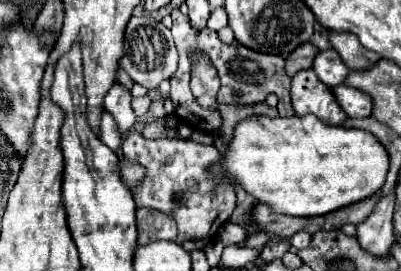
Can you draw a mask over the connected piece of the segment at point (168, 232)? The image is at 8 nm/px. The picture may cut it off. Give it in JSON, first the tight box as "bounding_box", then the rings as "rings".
{"bounding_box":[136,209,176,245],"rings":[[[136,209],[138,219],[138,243],[146,245],[152,241],[176,241],[176,221],[156,209]]]}

